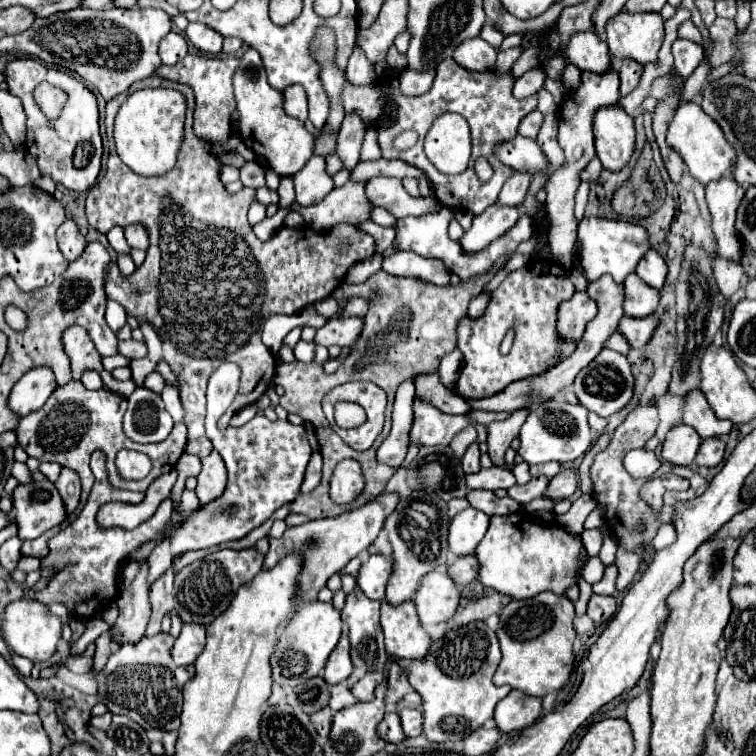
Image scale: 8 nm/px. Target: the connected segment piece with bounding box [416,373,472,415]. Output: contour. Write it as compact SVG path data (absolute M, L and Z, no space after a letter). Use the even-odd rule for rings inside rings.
M438 373L420 375L416 379L416 391L418 391L420 397L424 397L426 401L430 401L434 407L438 407L444 413L450 413L450 415L468 415L472 411L472 407L468 405L466 399L450 393L442 385Z

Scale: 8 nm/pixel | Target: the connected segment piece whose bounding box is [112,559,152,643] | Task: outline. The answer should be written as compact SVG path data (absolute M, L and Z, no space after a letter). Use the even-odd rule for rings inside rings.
M138 561L140 571L134 577L134 581L128 585L128 589L122 589L116 597L116 605L120 609L120 615L116 619L116 629L112 635L120 643L124 637L124 643L136 643L140 637L144 637L146 625L150 621L150 601L148 601L148 561Z

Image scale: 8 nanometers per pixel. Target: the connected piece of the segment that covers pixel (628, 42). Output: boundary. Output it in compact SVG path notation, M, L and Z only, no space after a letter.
M620 11L606 25L612 57L630 57L642 65L654 63L664 39L662 23L660 13Z

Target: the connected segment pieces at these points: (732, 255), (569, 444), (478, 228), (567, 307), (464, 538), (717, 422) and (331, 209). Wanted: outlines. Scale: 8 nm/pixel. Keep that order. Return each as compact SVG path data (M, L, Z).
M722 177L706 187L706 203L712 215L712 231L718 241L716 255L740 263L742 241L736 233L736 209L744 197L744 189L734 181L734 177Z
M550 399L546 403L534 405L532 413L528 415L526 423L520 431L520 449L518 453L524 457L528 465L538 463L568 463L582 457L592 447L594 433L588 425L588 411L582 405L570 405L560 399Z
M500 203L490 205L484 213L474 217L472 227L462 235L460 243L464 251L476 253L490 245L496 237L506 233L522 215L522 207L506 207Z
M576 291L568 301L560 303L558 309L558 337L564 341L574 341L578 343L588 321L596 317L598 309L596 303L586 295Z
M464 509L460 511L452 523L448 533L448 545L454 555L474 555L478 543L482 541L484 533L488 531L490 517L480 513L478 509Z
M692 391L686 395L686 403L684 403L684 425L690 425L696 429L696 433L702 439L708 437L724 437L730 433L732 423L718 419L712 411L712 407L708 405L706 397L702 391Z
M348 181L342 187L332 189L332 193L328 193L328 197L324 197L324 201L320 201L318 205L302 207L296 201L292 201L290 211L299 212L303 216L306 225L312 225L312 229L320 231L320 227L326 227L326 223L330 223L330 229L332 229L332 225L338 225L338 223L356 225L356 223L368 221L370 219L370 207L368 205L370 205L370 201L364 193L364 183Z

